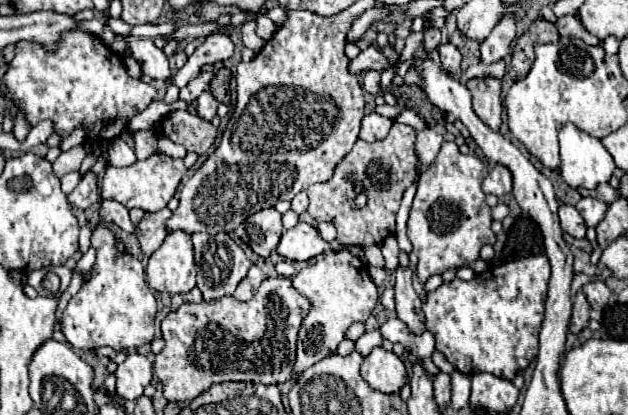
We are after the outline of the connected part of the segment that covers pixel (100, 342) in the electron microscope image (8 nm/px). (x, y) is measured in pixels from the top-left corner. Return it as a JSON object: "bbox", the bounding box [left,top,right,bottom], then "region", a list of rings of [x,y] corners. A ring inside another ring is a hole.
{"bbox":[61,225,157,351],"region":[[[99,225],[93,231],[91,243],[97,249],[95,277],[91,277],[81,291],[69,299],[67,309],[63,311],[61,331],[75,349],[93,349],[93,347],[111,347],[115,351],[131,351],[141,345],[151,343],[155,333],[155,313],[157,301],[153,291],[145,283],[145,269],[139,259],[133,255],[115,255],[115,233]]]}

